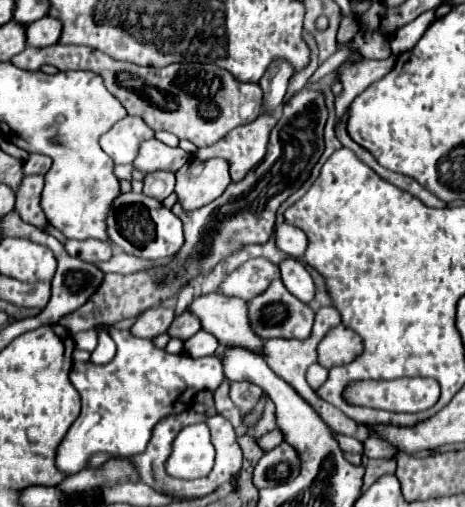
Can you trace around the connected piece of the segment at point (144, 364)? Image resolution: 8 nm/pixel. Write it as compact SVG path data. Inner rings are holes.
M111 327L109 331L117 343L117 353L113 357L113 361L109 361L107 365L75 361L71 367L71 373L69 373L73 387L81 395L83 407L81 407L81 415L69 427L67 435L63 437L63 441L57 449L55 465L65 475L75 475L75 473L83 471L95 453L113 453L126 457L143 453L143 449L147 447L147 443L151 439L151 429L155 427L155 423L175 411L173 405L179 397L179 391L183 393L187 387L195 387L197 383L199 383L199 389L215 391L225 379L221 361L215 355L207 355L201 359L191 359L187 355L169 355L163 349L157 349L149 339L133 337L129 331L121 331L115 327Z

